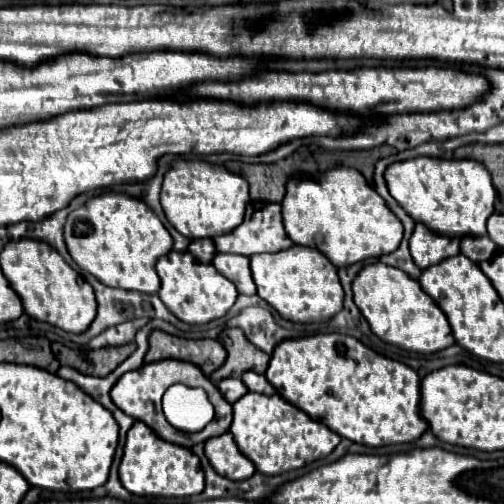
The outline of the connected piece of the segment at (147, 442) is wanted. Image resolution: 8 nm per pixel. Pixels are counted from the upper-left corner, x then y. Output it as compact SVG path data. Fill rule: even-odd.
M135 422L127 434L125 456L119 466L119 478L123 486L139 496L193 496L203 492L205 474L201 470L199 458L185 446L171 444L159 438L147 424Z

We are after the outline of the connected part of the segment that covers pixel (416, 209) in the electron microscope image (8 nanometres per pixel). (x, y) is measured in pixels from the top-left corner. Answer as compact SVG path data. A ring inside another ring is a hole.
M417 156L403 162L393 162L385 170L389 194L415 220L443 236L483 236L485 222L493 214L495 188L483 164L475 160L445 160ZM417 186L417 196L415 196Z

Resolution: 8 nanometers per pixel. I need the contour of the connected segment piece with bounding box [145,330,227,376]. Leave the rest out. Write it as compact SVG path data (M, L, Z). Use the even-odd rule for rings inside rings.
M153 330L149 338L149 352L145 354L145 362L157 362L165 358L177 358L185 362L193 362L203 370L203 374L211 374L217 370L225 358L227 350L219 340L185 340L171 336L163 330Z

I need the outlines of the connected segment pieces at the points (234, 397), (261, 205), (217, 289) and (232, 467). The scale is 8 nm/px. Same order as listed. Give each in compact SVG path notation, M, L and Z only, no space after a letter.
M225 378L217 386L219 386L221 394L227 398L227 402L231 402L231 404L235 404L241 396L245 396L249 392L249 388L237 378Z
M249 202L245 220L235 230L215 238L217 252L233 252L241 256L251 256L251 254L261 254L261 252L279 252L279 250L291 248L291 244L293 240L287 236L283 228L281 204L271 204L271 202Z
M171 250L169 254L161 256L157 262L157 274L161 278L161 288L157 292L159 298L179 320L187 324L207 324L215 318L223 318L235 304L235 284L219 274L215 266L199 262L189 252Z
M231 432L209 438L205 442L205 456L209 458L211 466L229 480L247 480L255 472L253 462L241 454Z

